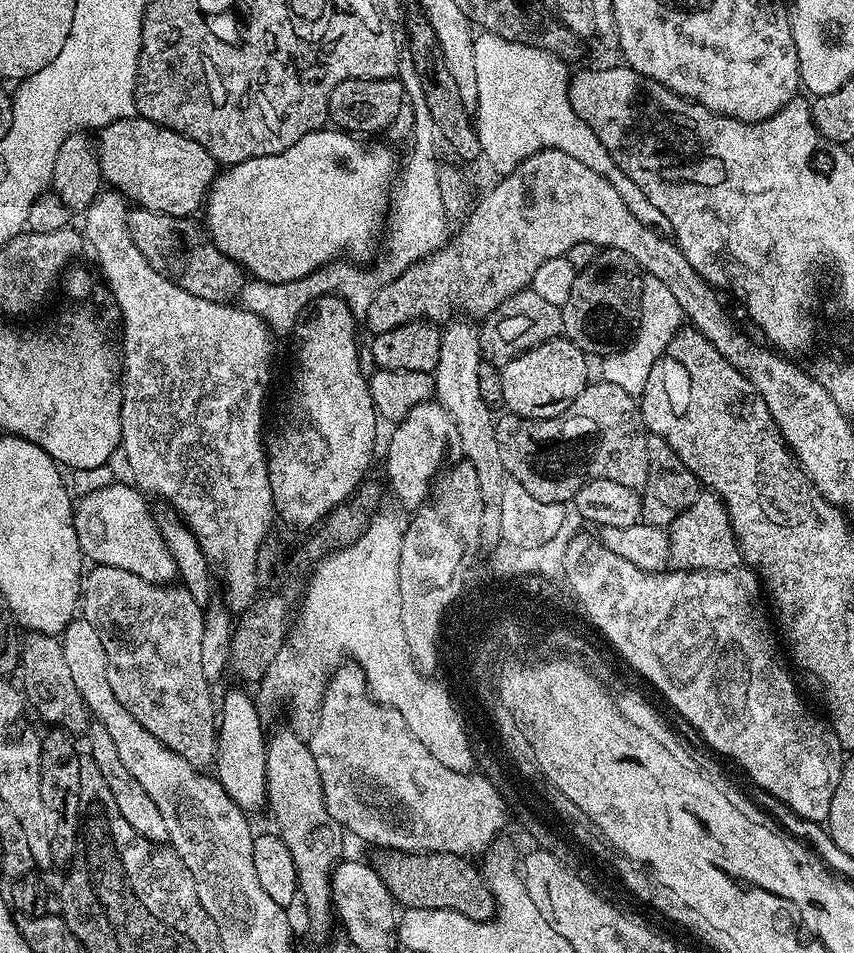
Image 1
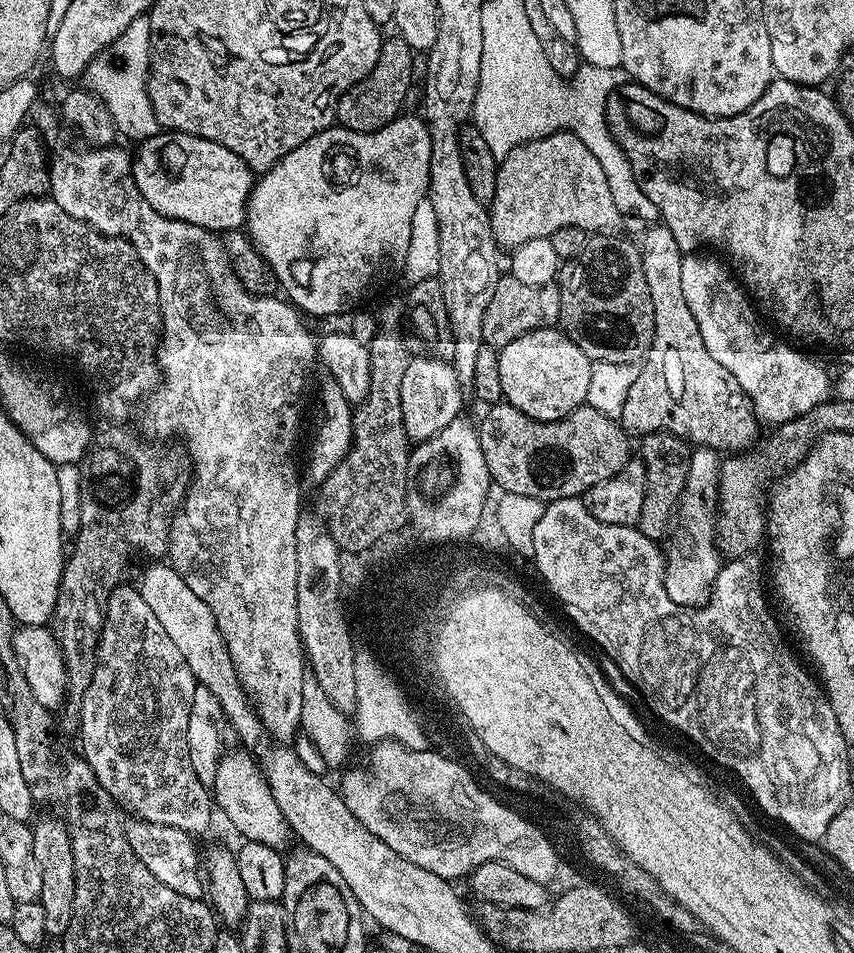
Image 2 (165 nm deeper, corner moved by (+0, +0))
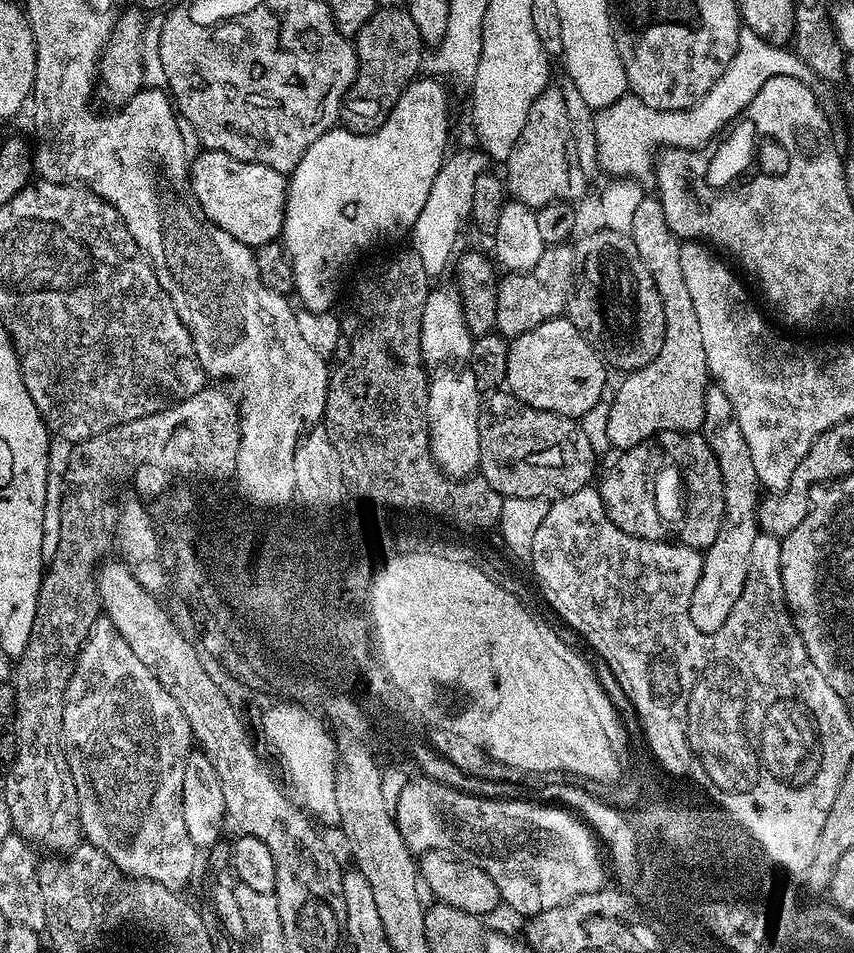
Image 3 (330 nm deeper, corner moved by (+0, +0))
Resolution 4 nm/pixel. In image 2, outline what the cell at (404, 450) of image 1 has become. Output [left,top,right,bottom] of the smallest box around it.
[402,354,465,442]

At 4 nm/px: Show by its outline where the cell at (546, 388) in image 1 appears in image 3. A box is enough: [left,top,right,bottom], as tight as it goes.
[506,318,607,418]

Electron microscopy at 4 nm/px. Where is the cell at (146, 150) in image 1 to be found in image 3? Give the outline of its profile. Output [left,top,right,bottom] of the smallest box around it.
[190,150,288,250]

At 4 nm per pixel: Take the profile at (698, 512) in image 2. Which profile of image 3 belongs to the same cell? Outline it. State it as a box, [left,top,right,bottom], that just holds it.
[688,386,761,632]

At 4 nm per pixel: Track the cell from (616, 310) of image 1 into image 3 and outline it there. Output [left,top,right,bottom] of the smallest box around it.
[566,227,666,374]

